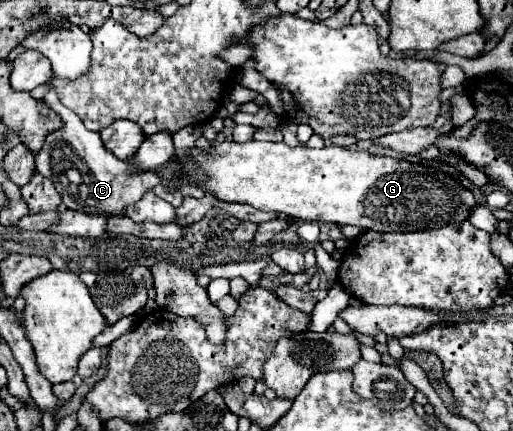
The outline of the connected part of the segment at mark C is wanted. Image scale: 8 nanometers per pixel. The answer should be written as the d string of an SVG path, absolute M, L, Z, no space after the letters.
M52 86L44 102L60 114L64 126L48 134L44 148L36 154L36 170L56 184L56 190L70 210L104 218L126 216L126 206L130 206L130 202L138 202L146 190L152 190L160 182L154 172L134 174L134 170L130 170L130 164L114 158L114 154L104 148L100 134L90 132L72 110L62 106Z

